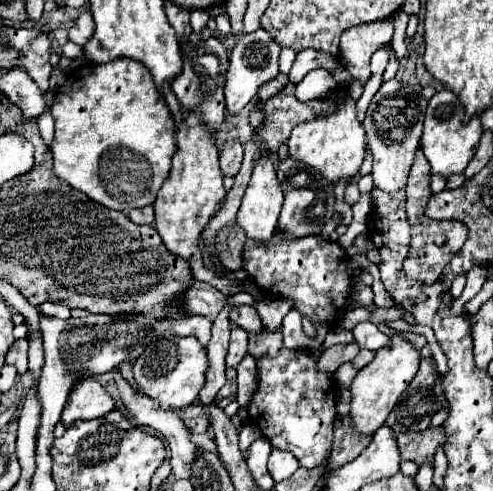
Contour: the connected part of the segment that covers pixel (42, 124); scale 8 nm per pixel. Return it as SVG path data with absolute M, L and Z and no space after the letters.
M45 112L43 116L39 116L37 124L39 124L39 132L41 132L45 146L51 148L51 142L53 142L53 118L51 118L51 114Z

